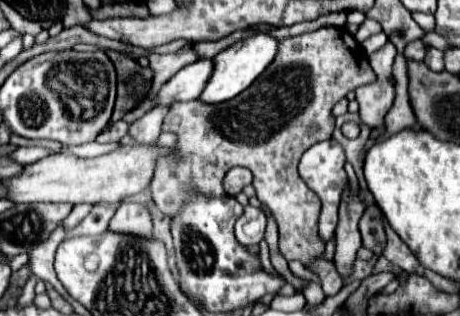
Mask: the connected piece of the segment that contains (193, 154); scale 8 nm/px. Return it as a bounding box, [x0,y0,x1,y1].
[150,28,374,296]

